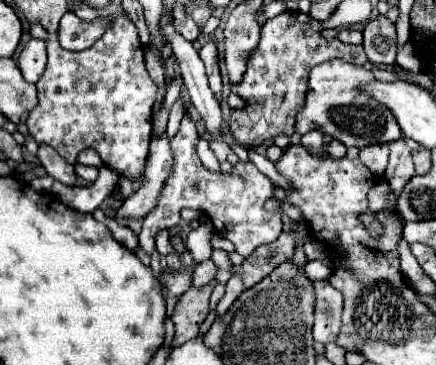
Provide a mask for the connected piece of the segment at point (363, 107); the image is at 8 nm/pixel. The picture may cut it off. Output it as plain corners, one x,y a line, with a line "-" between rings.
332,58
324,64
312,68
308,76
308,92
304,98
304,106
296,114
296,132
304,136
310,130
320,130
342,140
346,146
370,146
378,142
390,142
402,136
394,116
386,112
386,108
378,108
374,100
362,96
358,92
360,80
372,80
372,72
362,66
348,64
346,60

